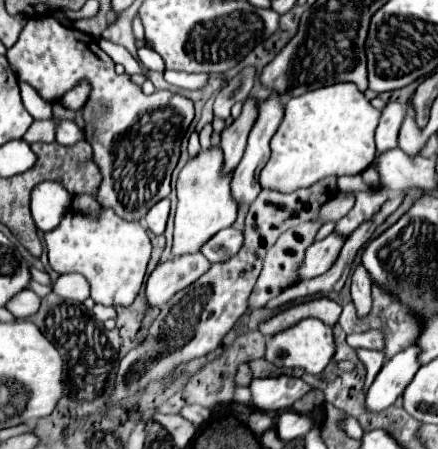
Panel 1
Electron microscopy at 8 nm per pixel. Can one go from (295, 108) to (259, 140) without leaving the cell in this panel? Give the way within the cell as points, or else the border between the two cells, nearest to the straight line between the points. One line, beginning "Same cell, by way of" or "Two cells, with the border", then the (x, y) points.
Two cells, with the border (262, 189), (259, 184), (259, 174), (270, 158), (270, 141), (281, 125), (285, 113), (285, 102)

